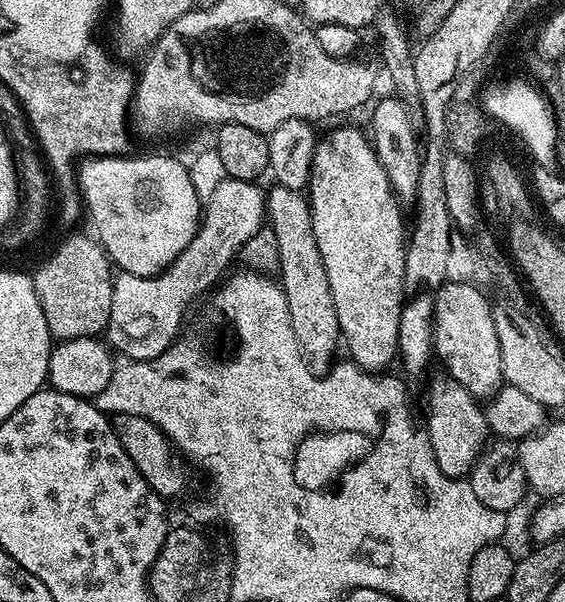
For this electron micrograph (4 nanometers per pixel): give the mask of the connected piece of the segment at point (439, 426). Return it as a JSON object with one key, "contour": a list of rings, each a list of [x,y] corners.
{"contour":[[[440,376],[429,385],[429,445],[443,475],[464,478],[490,440],[489,424],[478,398],[468,393],[454,377]]]}

